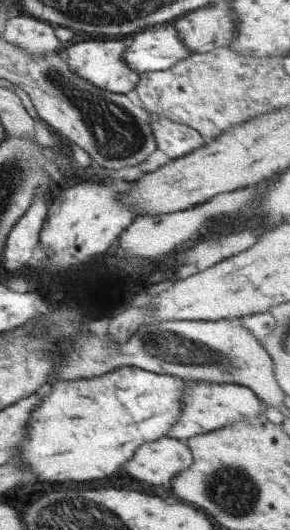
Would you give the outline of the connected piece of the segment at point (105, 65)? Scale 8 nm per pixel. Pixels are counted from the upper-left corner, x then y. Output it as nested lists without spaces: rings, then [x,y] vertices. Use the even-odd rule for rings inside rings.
[[[127,40],[82,41],[68,47],[64,53],[69,68],[82,79],[95,86],[117,94],[126,94],[136,88],[140,74],[131,70],[124,61],[123,53],[128,47]]]

